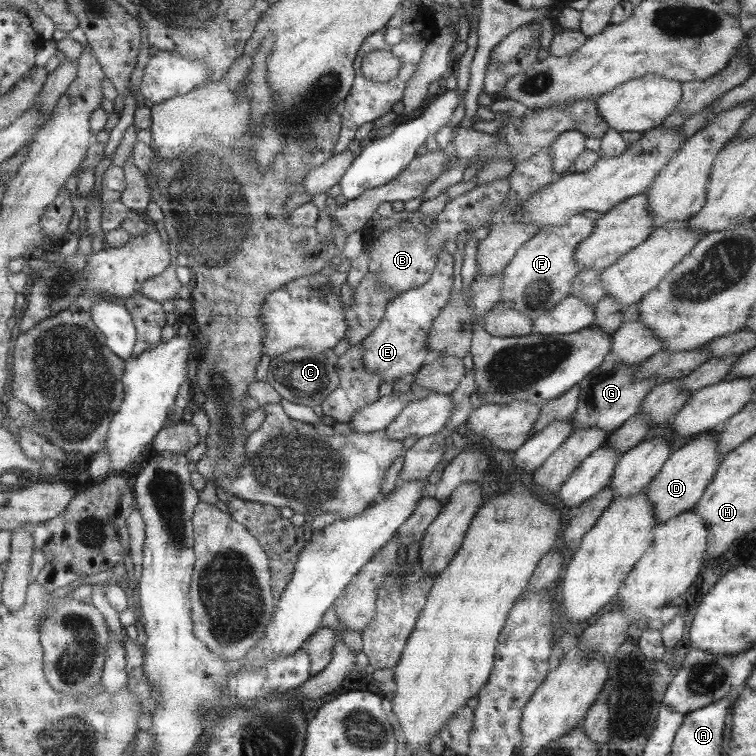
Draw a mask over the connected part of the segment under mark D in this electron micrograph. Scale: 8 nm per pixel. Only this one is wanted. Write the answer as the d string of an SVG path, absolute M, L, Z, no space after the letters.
M711 433L704 440L697 437L668 457L655 480L645 489L652 506L655 507L656 526L664 525L664 522L678 517L684 510L695 508L707 492L708 485L715 480L715 474L719 472L723 458L724 455L720 454L719 450L719 439Z

